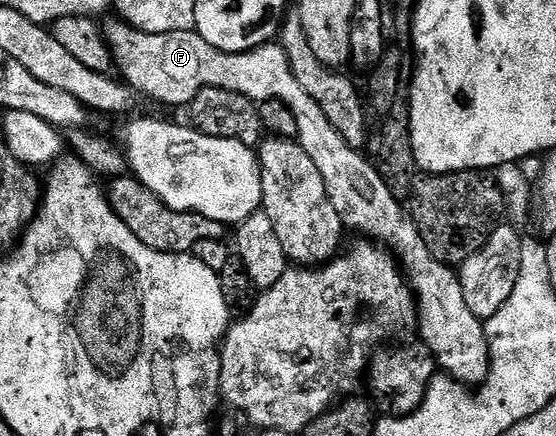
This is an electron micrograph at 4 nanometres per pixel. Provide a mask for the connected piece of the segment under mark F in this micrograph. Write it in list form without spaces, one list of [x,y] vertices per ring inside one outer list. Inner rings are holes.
[[[114,17],[102,28],[103,36],[107,38],[107,44],[111,50],[111,57],[114,64],[119,67],[118,74],[122,82],[128,87],[132,87],[140,96],[148,95],[151,99],[156,99],[159,103],[164,103],[167,107],[186,108],[206,87],[213,89],[225,89],[229,93],[239,93],[241,97],[254,99],[256,104],[264,103],[270,99],[281,101],[297,117],[297,141],[313,157],[313,165],[317,165],[317,173],[325,181],[325,189],[329,193],[329,201],[333,209],[341,217],[344,228],[360,231],[360,236],[382,245],[388,252],[394,254],[398,266],[401,268],[406,280],[411,284],[411,290],[415,293],[415,302],[419,309],[419,325],[417,328],[418,338],[431,351],[438,370],[451,376],[458,383],[467,385],[478,385],[486,379],[491,371],[491,350],[487,344],[487,334],[483,328],[484,320],[478,319],[469,309],[469,304],[465,301],[465,293],[461,293],[461,281],[458,274],[448,264],[437,261],[433,253],[425,245],[421,233],[417,229],[415,220],[405,210],[404,204],[393,197],[389,191],[389,186],[379,175],[376,164],[370,159],[367,160],[363,153],[356,148],[348,145],[341,137],[333,125],[329,125],[329,117],[321,113],[321,105],[301,89],[297,77],[293,77],[293,69],[287,54],[283,52],[282,46],[278,42],[266,43],[264,47],[255,47],[252,51],[245,53],[225,53],[209,41],[205,41],[199,32],[192,29],[190,31],[174,31],[173,33],[145,33],[132,27],[130,23],[122,18]]]

